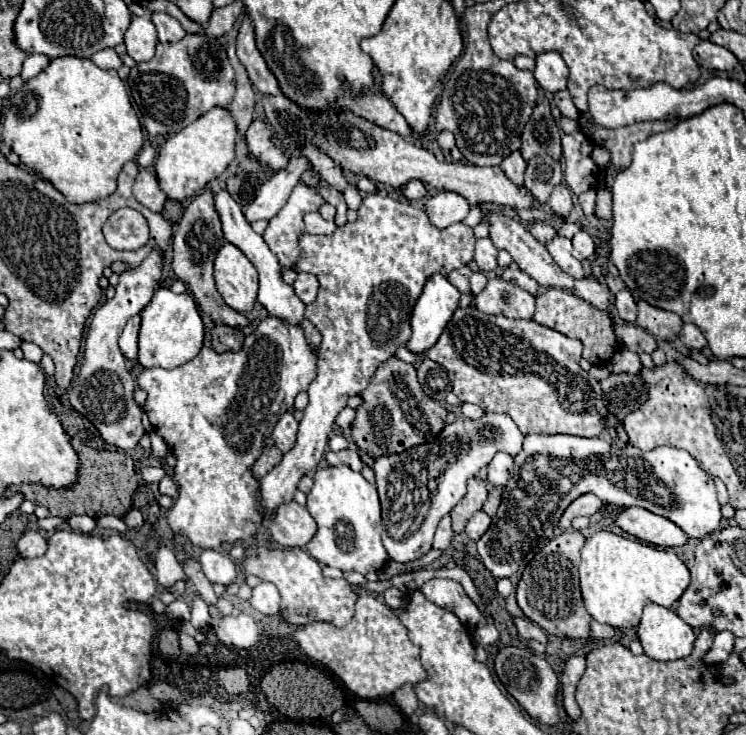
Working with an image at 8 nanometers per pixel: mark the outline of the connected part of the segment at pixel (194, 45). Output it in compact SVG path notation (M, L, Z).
M187 35L177 43L159 43L155 57L129 73L129 89L149 135L171 135L191 125L213 107L227 109L235 95L235 73L217 39Z

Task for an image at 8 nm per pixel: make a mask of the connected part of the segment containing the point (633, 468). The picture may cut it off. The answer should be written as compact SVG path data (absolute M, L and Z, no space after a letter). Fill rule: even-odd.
M525 435L523 449L519 455L515 455L515 475L503 489L499 511L493 517L491 527L477 541L477 553L483 565L493 573L495 579L515 575L525 555L537 549L539 541L551 539L555 535L555 527L559 525L563 511L585 493L595 493L603 503L621 507L643 507L647 511L653 511L661 517L671 519L687 533L687 537L695 539L703 539L713 533L723 519L713 479L683 449L657 447L643 453L633 445L625 445L621 449L607 445L597 437L587 439L575 435Z

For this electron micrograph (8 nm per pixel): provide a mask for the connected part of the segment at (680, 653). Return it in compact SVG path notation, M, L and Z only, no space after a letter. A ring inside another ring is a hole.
M657 603L643 609L637 629L645 655L657 661L683 659L693 651L695 631L673 611Z

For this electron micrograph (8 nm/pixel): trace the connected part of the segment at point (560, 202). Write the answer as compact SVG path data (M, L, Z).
M559 183L553 189L553 193L549 197L549 207L553 209L555 215L559 215L563 219L569 215L569 211L573 209L573 197L571 197L571 191L569 191L569 187L565 183Z

